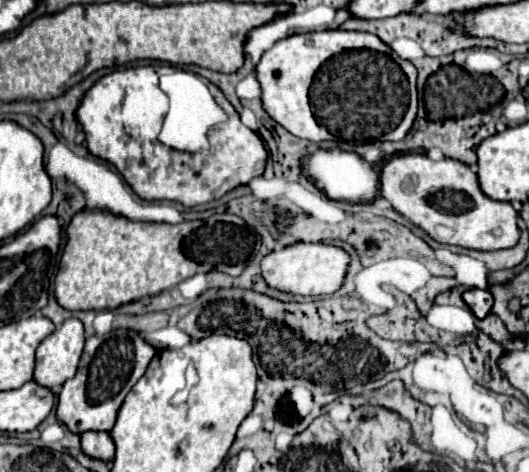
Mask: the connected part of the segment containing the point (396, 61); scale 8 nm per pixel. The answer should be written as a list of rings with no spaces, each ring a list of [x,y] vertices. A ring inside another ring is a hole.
[[[324,30],[278,40],[256,66],[264,110],[280,126],[310,142],[402,140],[418,114],[418,70],[368,32]]]

